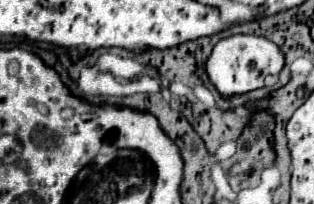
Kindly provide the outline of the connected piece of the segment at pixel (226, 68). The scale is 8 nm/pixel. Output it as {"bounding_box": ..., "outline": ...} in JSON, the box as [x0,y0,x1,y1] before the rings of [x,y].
{"bounding_box":[206,35,284,97],"outline":[[[232,35],[214,45],[212,55],[206,61],[206,71],[214,87],[224,97],[230,97],[234,93],[246,93],[262,87],[264,77],[270,73],[280,73],[282,65],[284,65],[284,55],[272,41],[256,35]]]}

